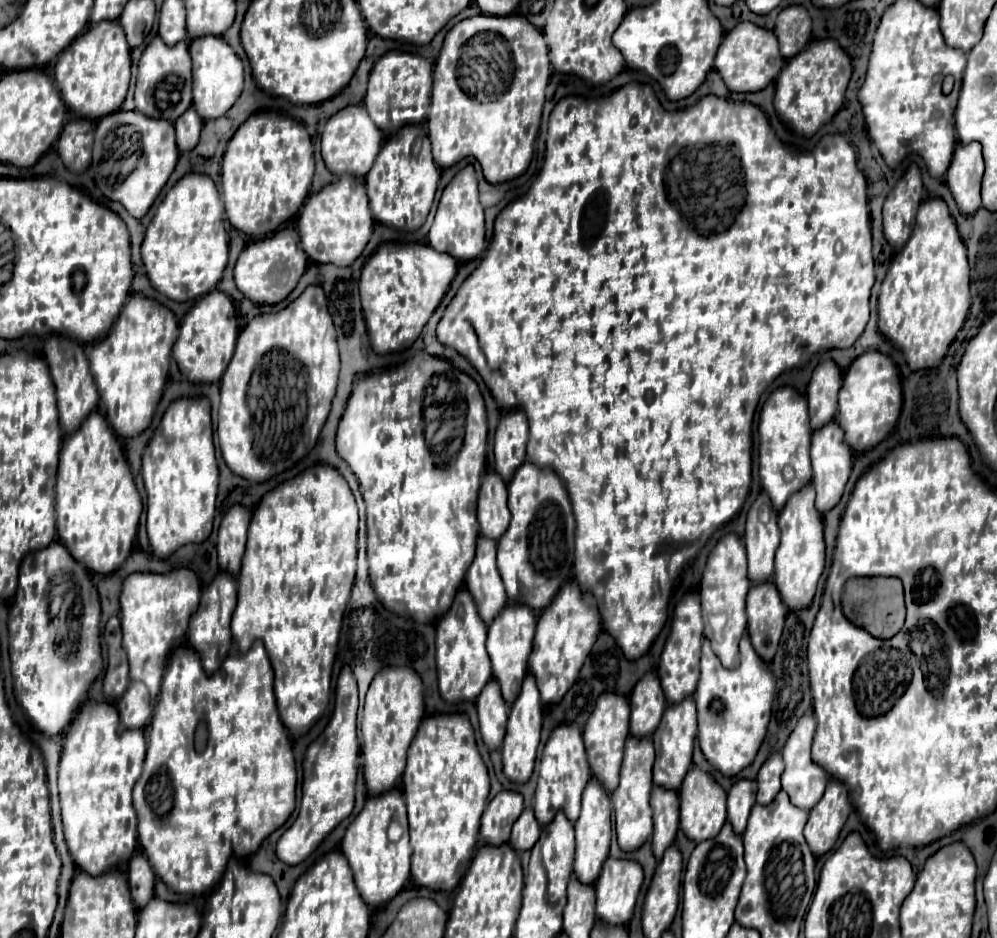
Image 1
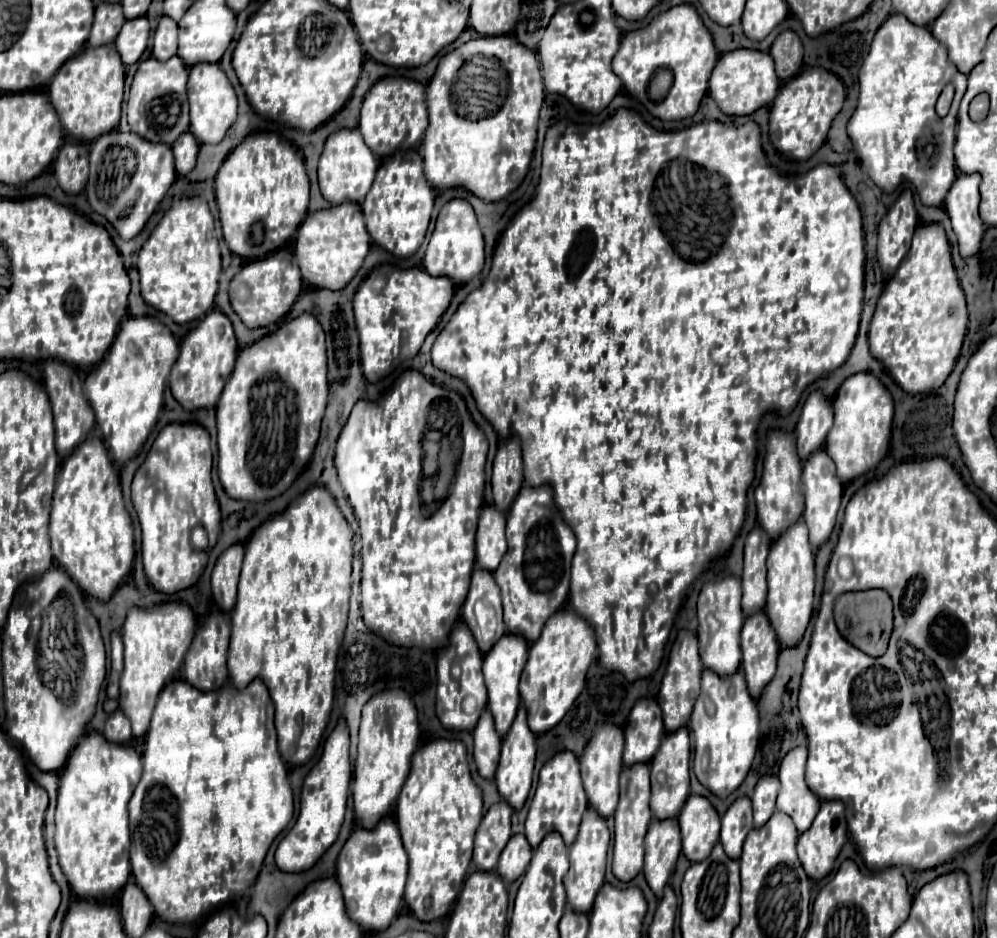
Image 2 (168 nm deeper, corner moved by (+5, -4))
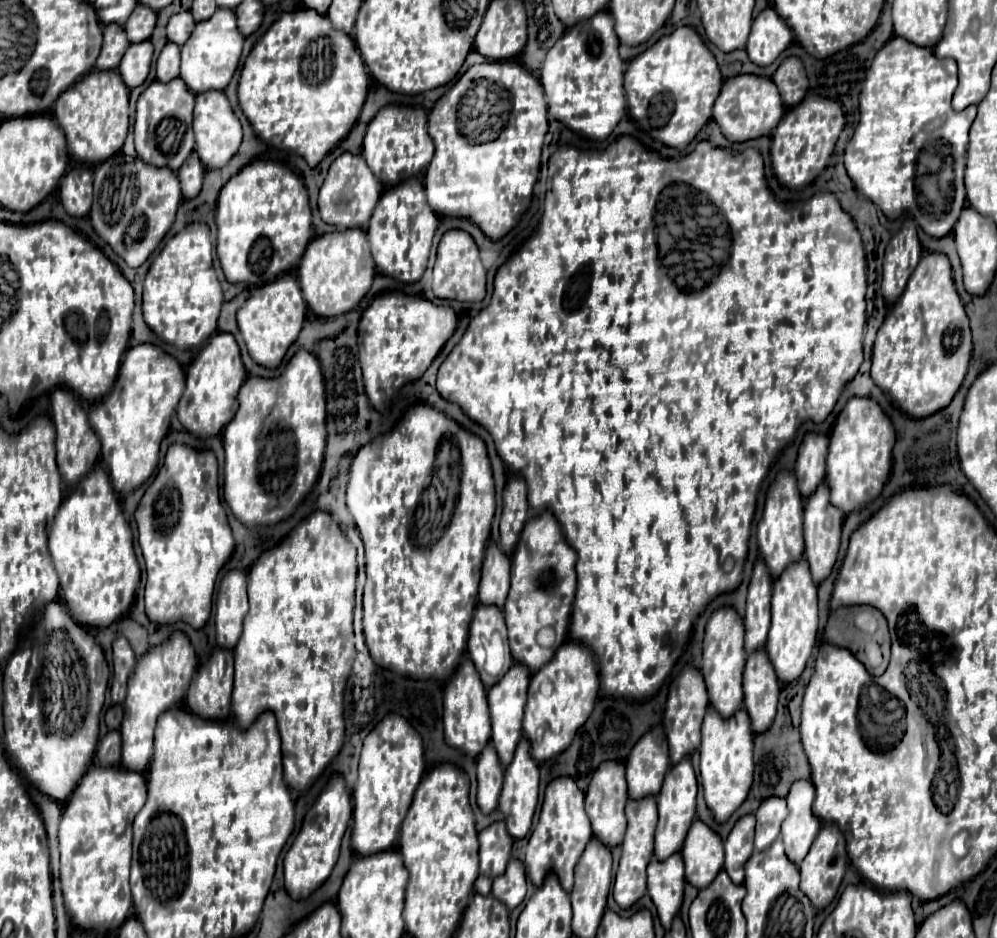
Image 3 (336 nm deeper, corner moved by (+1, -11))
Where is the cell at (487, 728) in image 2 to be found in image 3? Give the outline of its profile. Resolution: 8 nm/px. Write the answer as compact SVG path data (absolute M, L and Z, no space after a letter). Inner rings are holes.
M486 745L482 757L478 757L476 763L478 763L478 807L484 813L490 813L498 805L504 767L492 745Z

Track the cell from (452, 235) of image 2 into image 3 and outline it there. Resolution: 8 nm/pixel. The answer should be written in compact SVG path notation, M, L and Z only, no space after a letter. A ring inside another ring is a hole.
M450 229L438 243L438 255L432 273L432 291L440 299L482 301L486 295L486 269L480 261L480 251L474 237L462 229Z

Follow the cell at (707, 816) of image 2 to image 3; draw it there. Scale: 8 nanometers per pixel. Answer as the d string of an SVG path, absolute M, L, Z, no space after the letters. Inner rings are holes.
M694 819L682 845L686 881L696 889L706 887L724 865L724 841L702 819Z

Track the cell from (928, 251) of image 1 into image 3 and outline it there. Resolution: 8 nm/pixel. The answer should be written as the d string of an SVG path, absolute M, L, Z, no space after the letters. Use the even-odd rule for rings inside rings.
M922 253L902 297L878 329L872 351L872 379L890 393L910 417L928 417L946 407L960 389L972 353L970 325L960 301L952 267L944 253Z

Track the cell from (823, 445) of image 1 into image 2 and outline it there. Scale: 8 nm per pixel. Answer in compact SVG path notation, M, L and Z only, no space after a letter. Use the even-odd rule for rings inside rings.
M818 450L818 454L814 454L814 458L810 458L810 462L806 462L806 466L802 470L802 492L804 492L804 500L806 500L802 518L810 530L812 550L818 550L822 544L828 542L828 538L834 530L836 514L840 508L840 500L842 500L842 482L838 482L838 478L834 478L834 462L830 460L830 456L824 450Z

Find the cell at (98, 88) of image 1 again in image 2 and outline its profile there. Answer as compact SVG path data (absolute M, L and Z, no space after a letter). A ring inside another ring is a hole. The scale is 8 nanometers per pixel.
M114 44L84 48L58 70L50 84L50 102L56 108L68 136L78 142L94 142L102 134L118 128L124 96L124 64Z

